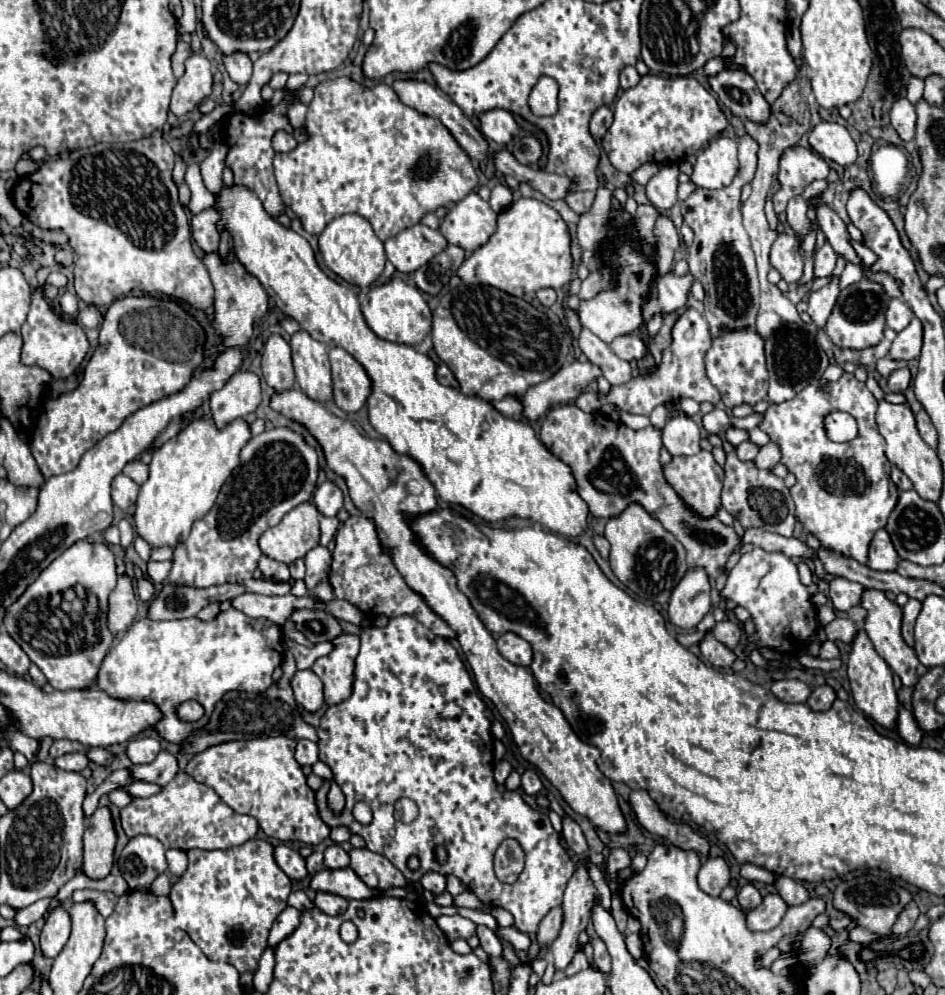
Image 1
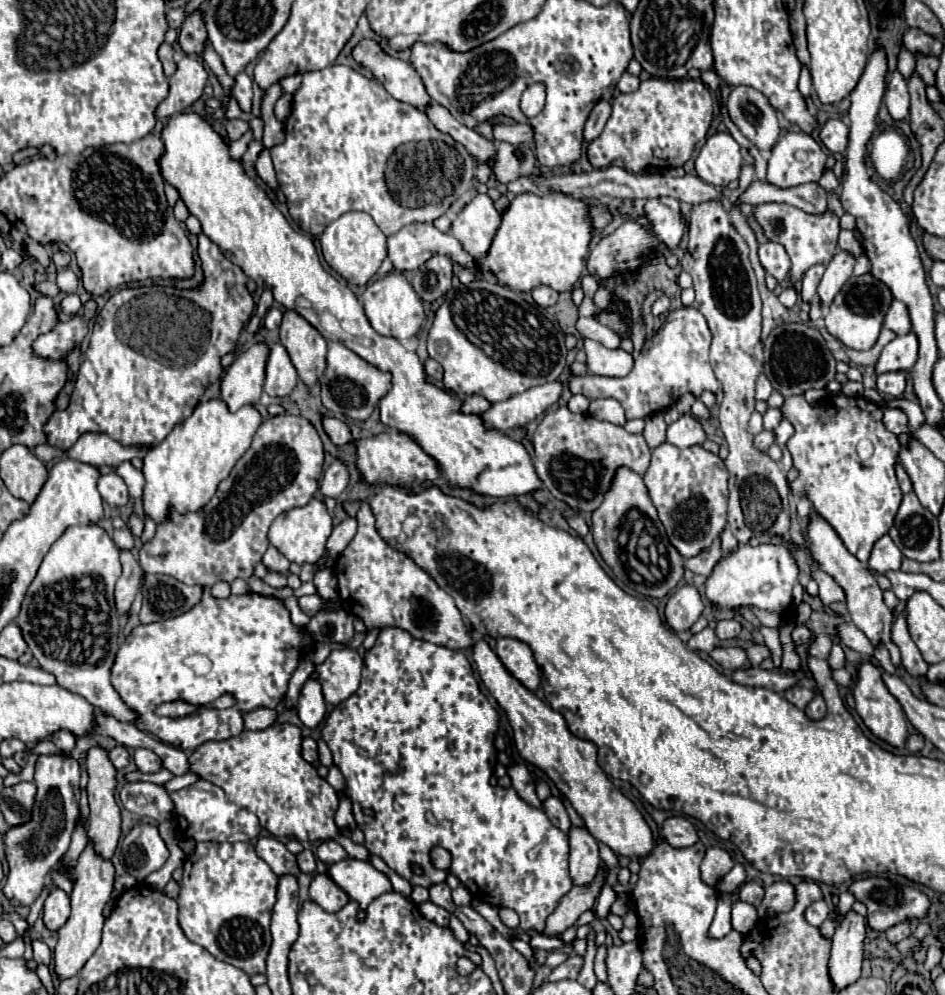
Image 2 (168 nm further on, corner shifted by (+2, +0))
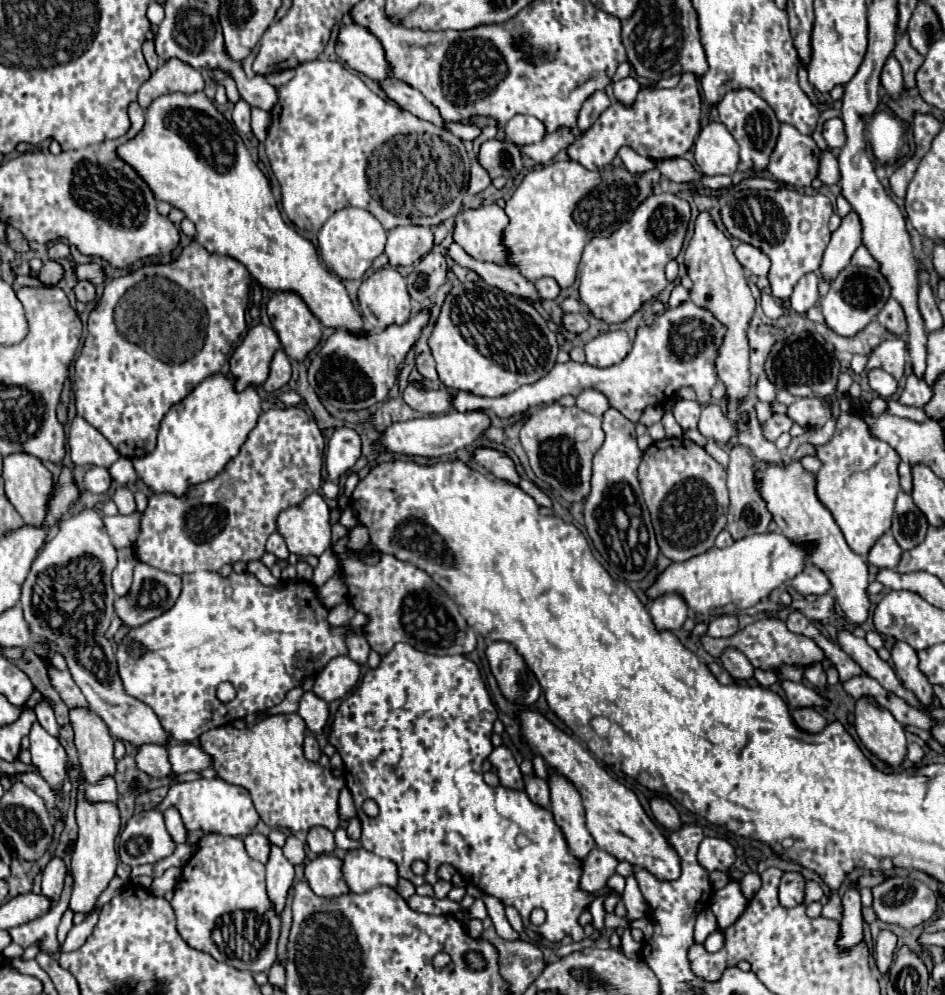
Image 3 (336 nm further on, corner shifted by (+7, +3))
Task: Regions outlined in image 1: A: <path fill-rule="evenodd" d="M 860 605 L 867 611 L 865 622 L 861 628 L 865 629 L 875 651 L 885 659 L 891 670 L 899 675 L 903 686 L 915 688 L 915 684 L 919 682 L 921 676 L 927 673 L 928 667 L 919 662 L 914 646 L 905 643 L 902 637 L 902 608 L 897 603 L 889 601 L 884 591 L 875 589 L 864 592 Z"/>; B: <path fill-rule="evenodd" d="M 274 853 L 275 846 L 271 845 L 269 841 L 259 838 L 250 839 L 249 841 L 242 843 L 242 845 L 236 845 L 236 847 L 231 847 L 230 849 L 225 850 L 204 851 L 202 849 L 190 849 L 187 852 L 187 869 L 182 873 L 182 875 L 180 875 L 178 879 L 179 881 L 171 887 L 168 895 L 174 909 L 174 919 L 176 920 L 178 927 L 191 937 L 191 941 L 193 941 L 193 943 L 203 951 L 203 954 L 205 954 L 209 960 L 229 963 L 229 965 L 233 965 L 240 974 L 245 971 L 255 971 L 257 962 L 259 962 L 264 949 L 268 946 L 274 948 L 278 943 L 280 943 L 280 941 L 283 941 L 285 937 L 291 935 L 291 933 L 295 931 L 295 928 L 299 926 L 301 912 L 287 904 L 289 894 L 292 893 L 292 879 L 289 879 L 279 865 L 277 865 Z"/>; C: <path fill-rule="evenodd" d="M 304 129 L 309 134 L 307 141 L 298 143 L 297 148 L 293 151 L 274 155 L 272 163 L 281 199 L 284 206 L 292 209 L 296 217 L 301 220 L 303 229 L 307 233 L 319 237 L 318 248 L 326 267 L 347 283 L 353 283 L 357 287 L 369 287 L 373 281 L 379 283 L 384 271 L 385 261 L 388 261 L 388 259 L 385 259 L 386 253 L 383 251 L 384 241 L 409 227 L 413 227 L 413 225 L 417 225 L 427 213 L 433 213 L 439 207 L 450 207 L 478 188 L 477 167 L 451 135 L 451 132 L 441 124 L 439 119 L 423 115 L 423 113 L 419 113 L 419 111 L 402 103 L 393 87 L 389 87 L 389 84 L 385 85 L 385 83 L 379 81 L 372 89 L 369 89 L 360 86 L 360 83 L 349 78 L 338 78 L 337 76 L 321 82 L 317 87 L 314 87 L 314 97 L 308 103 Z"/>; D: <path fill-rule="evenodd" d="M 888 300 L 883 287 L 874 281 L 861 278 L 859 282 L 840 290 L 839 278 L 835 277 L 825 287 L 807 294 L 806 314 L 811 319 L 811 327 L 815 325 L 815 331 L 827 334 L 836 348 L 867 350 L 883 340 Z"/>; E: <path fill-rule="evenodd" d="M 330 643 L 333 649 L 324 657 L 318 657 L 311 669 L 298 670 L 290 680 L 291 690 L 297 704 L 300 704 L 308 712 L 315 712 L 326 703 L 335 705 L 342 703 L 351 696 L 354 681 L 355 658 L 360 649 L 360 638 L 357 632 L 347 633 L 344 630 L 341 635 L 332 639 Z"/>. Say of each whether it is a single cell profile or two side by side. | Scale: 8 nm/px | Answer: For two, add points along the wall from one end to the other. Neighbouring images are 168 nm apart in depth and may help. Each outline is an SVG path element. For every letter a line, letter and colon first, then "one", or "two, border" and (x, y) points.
A: one
B: two, border (287, 905), (270, 926), (267, 935), (268, 945)
C: two, border (318, 236), (335, 217), (355, 212), (370, 224), (374, 234), (382, 242)
D: two, border (840, 290), (831, 311), (822, 331)
E: two, border (310, 670), (318, 676), (322, 683), (324, 702)

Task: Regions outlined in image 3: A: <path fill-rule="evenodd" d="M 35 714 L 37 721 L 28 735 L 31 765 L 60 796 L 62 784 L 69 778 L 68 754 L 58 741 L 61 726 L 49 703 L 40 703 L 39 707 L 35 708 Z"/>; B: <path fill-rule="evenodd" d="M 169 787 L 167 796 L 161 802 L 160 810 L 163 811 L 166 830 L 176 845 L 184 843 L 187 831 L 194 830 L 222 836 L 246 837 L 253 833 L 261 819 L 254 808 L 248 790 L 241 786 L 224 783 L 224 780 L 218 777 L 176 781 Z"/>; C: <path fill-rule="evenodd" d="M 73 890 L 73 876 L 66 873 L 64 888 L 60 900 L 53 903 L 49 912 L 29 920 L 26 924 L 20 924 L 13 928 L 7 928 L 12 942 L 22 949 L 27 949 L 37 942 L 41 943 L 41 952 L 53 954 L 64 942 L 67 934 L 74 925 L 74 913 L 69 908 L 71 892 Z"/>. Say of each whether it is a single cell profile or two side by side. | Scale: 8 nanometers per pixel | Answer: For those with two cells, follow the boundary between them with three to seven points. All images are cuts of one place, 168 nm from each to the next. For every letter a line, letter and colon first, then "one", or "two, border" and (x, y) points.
A: two, border (36, 721), (47, 731), (57, 738)
B: two, border (162, 810), (172, 806), (179, 814), (186, 831)
C: two, border (68, 907), (61, 914), (61, 923), (55, 931), (55, 935), (60, 941)

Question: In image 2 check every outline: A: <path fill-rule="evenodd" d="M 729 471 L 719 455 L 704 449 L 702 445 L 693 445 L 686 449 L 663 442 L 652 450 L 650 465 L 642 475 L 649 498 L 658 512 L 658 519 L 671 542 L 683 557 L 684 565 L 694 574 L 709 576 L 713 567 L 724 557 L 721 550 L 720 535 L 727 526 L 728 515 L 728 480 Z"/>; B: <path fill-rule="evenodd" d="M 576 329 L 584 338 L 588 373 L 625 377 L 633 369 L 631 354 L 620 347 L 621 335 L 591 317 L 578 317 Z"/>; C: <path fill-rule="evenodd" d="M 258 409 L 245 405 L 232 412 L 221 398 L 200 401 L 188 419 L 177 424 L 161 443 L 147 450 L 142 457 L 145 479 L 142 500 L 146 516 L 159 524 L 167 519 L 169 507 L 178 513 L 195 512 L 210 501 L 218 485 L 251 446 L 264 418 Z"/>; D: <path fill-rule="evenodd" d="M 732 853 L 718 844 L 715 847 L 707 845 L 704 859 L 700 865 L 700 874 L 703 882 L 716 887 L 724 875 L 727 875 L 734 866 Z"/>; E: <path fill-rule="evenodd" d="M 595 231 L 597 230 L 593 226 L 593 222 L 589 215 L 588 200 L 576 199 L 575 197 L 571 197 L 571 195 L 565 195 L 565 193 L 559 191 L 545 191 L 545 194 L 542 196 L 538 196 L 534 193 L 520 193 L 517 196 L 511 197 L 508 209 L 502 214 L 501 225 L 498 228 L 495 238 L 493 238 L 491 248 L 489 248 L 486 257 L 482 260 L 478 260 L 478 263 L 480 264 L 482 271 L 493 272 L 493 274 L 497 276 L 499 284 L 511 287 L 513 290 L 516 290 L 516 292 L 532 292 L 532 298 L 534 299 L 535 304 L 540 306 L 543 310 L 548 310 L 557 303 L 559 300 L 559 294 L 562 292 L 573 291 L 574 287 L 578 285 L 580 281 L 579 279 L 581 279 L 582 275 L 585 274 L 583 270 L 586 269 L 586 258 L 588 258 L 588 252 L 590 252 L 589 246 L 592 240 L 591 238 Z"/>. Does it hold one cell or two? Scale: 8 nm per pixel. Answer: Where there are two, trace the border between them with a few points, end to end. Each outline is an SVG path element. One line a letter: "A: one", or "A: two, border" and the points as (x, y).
A: two, border (719, 539), (717, 538), (704, 551), (684, 560)
B: two, border (584, 339), (591, 338), (597, 340), (609, 348), (619, 347)
C: one
D: one
E: two, border (532, 291), (539, 284), (546, 284), (560, 293)

